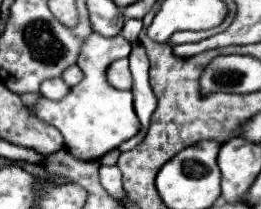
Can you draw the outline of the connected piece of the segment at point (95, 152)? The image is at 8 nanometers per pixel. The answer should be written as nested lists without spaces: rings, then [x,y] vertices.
[[[92,34],[90,40],[82,46],[82,54],[78,58],[78,66],[84,72],[84,80],[76,84],[70,94],[62,100],[46,100],[40,98],[36,108],[32,110],[40,120],[56,126],[62,136],[66,150],[82,160],[100,160],[112,148],[118,148],[122,142],[136,136],[140,130],[140,120],[132,106],[132,92],[130,90],[116,90],[106,80],[108,66],[130,54],[130,42],[122,36],[104,38],[100,34]]]

